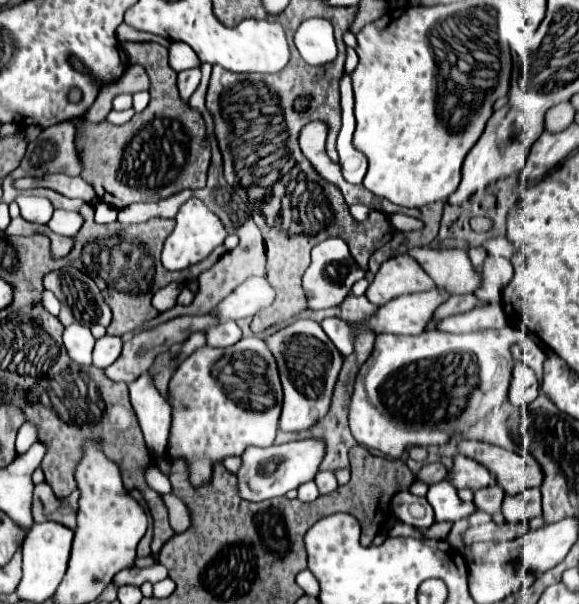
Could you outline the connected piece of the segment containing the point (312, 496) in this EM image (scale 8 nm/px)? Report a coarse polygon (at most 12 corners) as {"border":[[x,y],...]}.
{"border":[[314,481],[298,487],[298,499],[312,503],[320,497]]}

